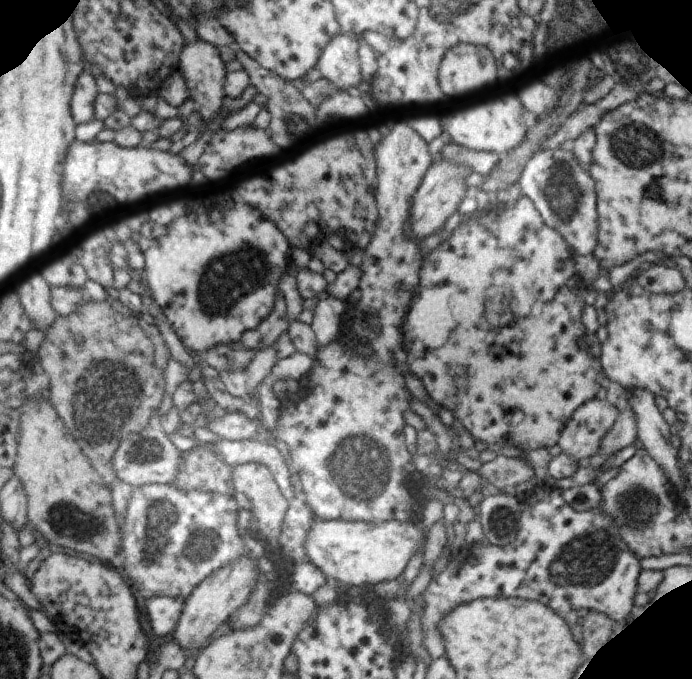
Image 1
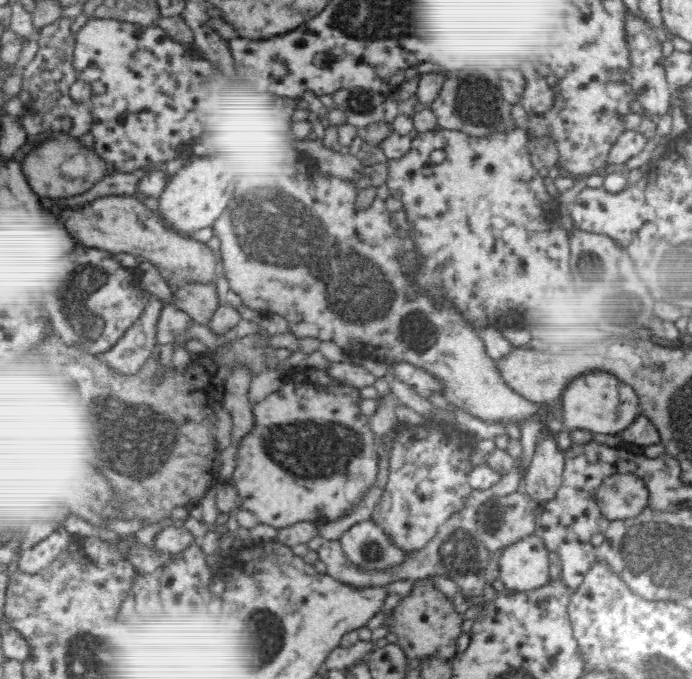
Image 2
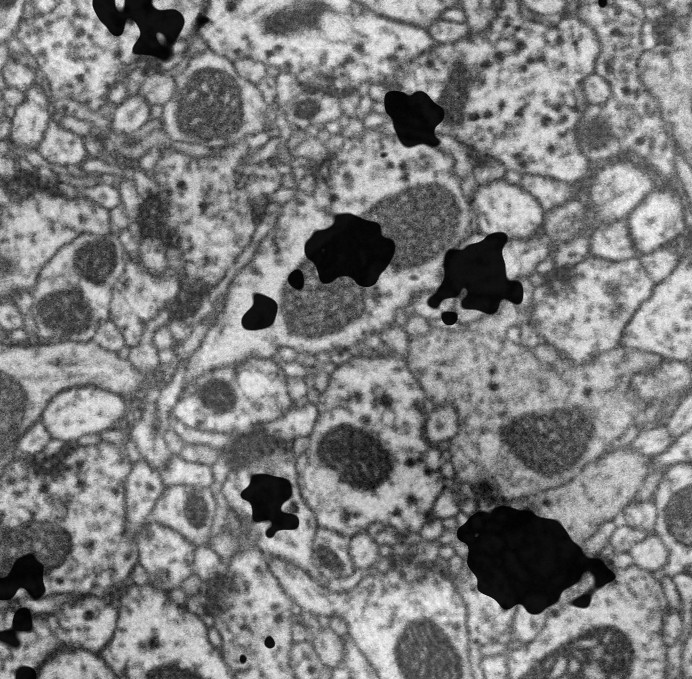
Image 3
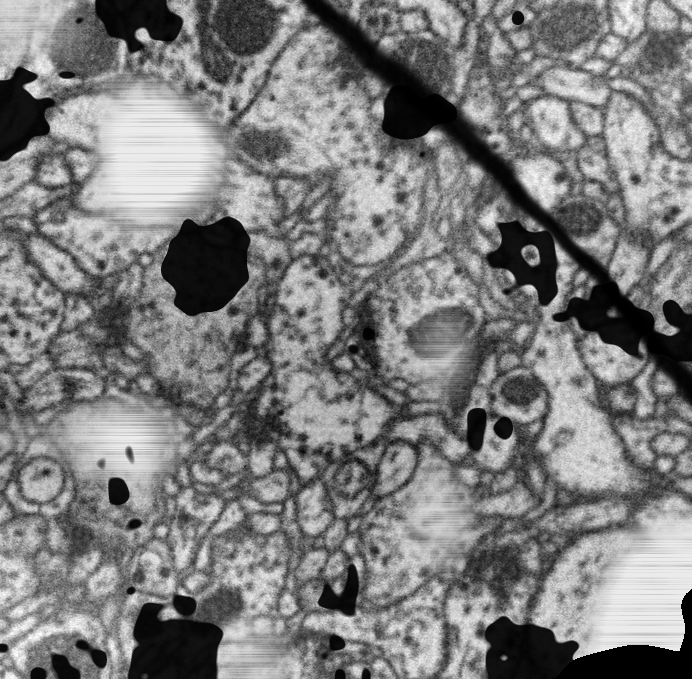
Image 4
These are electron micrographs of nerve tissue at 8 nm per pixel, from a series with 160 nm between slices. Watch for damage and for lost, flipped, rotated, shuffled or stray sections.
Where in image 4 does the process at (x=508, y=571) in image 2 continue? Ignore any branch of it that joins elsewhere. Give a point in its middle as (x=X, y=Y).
(x=493, y=443)

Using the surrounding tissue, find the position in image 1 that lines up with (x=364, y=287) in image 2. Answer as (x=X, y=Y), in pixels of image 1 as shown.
(x=390, y=356)

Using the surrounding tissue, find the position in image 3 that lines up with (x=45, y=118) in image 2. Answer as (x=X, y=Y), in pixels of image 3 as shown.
(x=646, y=118)

